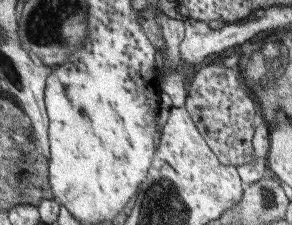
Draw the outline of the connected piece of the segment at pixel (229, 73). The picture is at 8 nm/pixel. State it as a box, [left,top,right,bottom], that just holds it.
[188,64,270,186]

